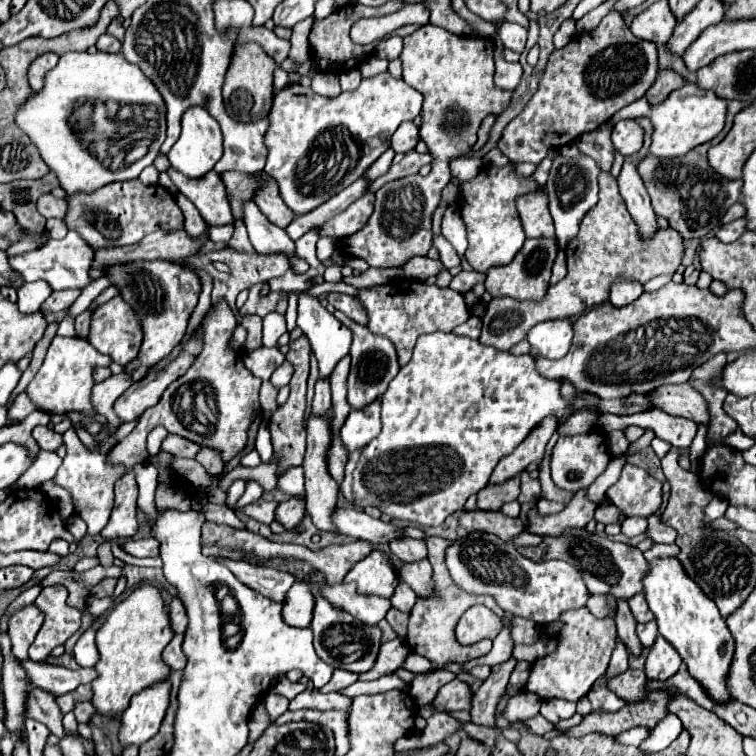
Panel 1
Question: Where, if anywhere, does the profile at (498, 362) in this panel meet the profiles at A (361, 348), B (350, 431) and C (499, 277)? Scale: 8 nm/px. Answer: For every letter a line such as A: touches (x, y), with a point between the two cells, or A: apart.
A: touches (390, 382)
B: touches (373, 437)
C: apart

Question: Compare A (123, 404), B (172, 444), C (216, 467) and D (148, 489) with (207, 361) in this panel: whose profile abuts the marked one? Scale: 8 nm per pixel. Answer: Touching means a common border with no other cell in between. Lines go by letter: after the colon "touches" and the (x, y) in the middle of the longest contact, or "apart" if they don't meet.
A: touches (177, 377)
B: touches (184, 437)
C: touches (216, 449)
D: touches (138, 463)

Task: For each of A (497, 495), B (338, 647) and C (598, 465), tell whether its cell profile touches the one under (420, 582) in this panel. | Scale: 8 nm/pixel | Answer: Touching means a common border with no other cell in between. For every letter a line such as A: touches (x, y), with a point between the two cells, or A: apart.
A: apart
B: apart
C: apart

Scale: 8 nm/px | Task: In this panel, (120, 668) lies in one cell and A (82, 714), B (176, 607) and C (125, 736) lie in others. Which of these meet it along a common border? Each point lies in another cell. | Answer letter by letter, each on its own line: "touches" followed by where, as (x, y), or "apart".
A: touches (93, 705)
B: touches (169, 622)
C: touches (138, 693)

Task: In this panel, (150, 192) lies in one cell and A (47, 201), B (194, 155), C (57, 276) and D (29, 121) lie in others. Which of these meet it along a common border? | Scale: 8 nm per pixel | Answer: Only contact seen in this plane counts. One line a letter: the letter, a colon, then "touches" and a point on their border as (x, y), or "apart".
A: touches (66, 208)
B: apart
C: touches (83, 238)
D: touches (101, 185)

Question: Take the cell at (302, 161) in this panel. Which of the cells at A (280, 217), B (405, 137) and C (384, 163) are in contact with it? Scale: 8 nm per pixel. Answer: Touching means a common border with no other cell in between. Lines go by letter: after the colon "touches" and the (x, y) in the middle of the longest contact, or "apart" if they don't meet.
A: touches (279, 192)
B: touches (396, 130)
C: touches (377, 159)

